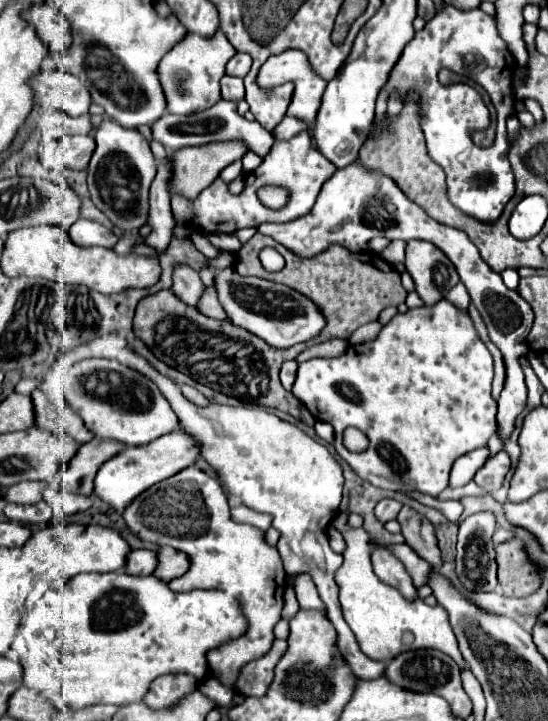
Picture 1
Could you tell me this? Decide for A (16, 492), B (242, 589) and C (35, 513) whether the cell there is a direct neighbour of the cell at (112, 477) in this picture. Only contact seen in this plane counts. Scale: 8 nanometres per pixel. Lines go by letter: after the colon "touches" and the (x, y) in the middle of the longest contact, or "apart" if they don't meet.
A: apart
B: touches (153, 485)
C: apart

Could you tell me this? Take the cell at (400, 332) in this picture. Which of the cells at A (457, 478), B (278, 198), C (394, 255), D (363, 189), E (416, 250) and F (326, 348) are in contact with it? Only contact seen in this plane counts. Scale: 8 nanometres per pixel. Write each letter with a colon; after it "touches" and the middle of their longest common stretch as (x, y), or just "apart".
A: touches (459, 457)
B: apart
C: apart
D: touches (495, 418)
E: touches (434, 304)
F: touches (325, 356)

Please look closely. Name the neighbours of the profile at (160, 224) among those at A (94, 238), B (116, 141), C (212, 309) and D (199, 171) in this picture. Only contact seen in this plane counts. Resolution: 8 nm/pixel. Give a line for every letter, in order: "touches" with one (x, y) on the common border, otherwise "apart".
A: apart
B: touches (148, 194)
C: apart
D: touches (169, 177)

